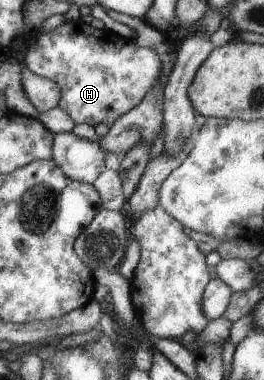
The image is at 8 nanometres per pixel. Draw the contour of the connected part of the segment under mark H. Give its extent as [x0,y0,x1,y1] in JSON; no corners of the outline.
[24,20,161,128]

